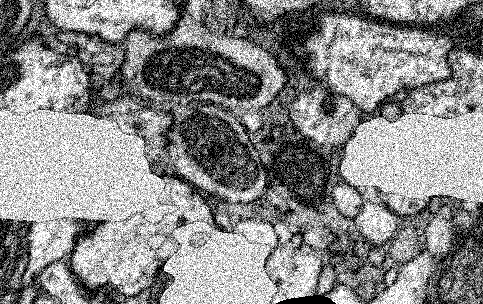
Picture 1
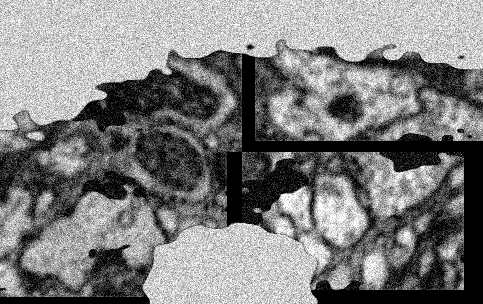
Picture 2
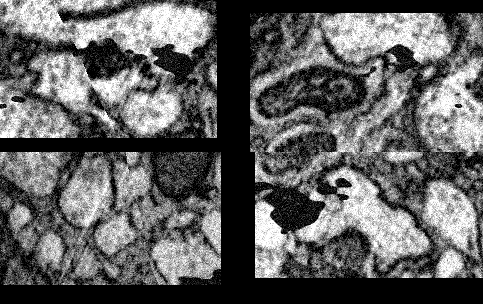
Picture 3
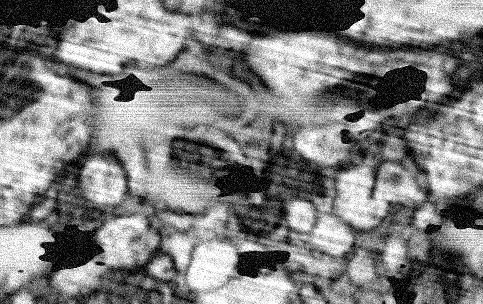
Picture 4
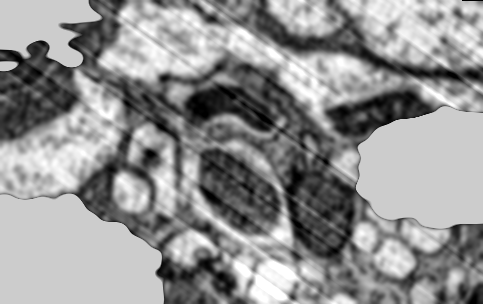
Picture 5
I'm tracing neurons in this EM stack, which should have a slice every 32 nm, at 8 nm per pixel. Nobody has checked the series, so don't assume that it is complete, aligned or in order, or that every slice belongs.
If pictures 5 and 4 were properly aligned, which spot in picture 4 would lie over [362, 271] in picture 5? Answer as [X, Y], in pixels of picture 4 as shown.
[299, 249]

